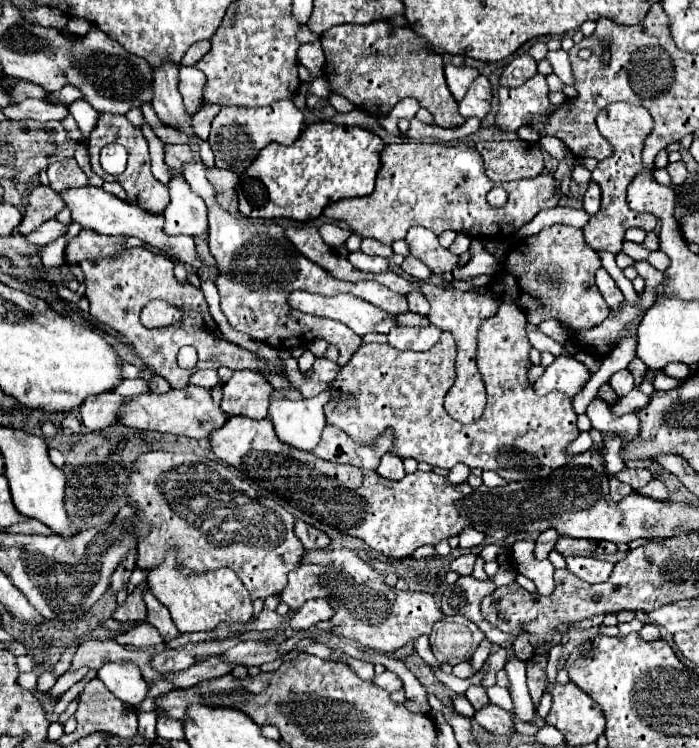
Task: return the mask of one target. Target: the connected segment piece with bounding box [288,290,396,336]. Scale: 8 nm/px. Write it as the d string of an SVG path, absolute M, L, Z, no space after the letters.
M292 292L290 296L292 308L324 318L338 320L352 328L358 336L364 336L368 332L388 334L396 326L396 316L368 304L362 298L356 298L352 294L340 294L340 296L316 296L308 292Z

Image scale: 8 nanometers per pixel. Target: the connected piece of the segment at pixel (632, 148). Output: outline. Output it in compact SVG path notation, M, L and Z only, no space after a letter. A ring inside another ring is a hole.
M614 102L608 108L598 112L596 124L601 135L612 146L612 156L598 162L596 170L592 172L592 180L598 182L602 188L602 208L584 226L584 238L592 250L608 250L612 254L618 254L622 248L622 242L624 242L624 232L628 228L636 226L636 228L650 232L650 230L654 230L654 226L658 222L652 214L644 214L644 212L640 214L640 212L630 210L630 206L626 202L626 188L634 180L634 176L642 170L640 152L644 148L645 138L653 129L654 120L646 112L644 106L636 106L636 104L628 104L628 102Z

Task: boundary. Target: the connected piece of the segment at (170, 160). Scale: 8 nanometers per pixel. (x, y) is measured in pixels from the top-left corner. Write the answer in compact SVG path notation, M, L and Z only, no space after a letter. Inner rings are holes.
M166 144L166 164L178 172L182 172L182 166L192 160L190 146L178 146L178 144Z

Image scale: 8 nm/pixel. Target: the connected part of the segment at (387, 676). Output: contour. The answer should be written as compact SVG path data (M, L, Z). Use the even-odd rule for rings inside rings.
M382 672L374 678L374 684L388 690L388 692L396 692L396 690L402 690L402 680L394 674L394 672Z

